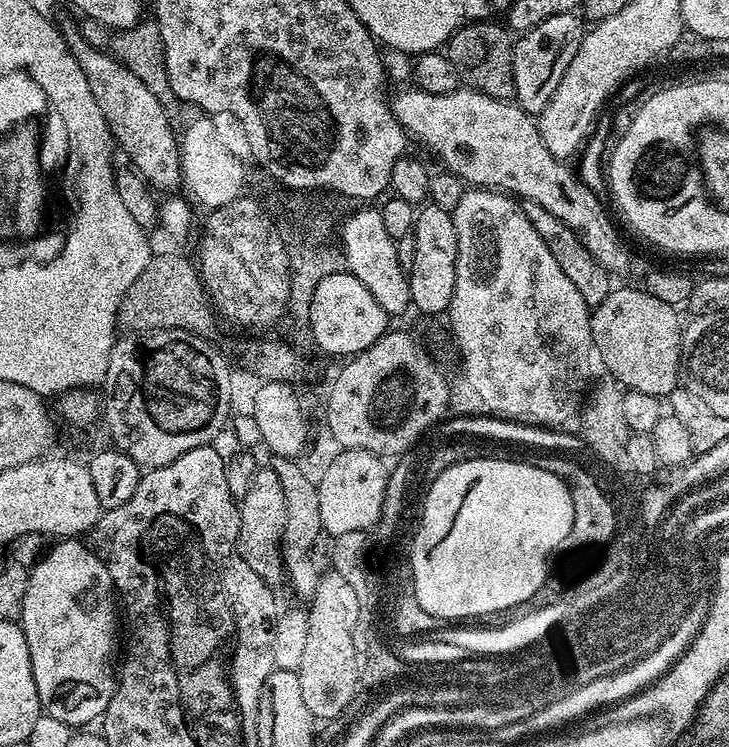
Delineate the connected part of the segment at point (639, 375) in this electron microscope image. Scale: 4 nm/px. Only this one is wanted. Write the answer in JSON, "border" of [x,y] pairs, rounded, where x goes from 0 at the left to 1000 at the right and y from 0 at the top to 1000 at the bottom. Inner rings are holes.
{"border":[[[841,384],[831,400],[811,414],[812,459],[824,477],[827,497],[857,521],[916,533],[936,509],[936,427],[927,418],[923,408],[897,399],[882,384]]]}

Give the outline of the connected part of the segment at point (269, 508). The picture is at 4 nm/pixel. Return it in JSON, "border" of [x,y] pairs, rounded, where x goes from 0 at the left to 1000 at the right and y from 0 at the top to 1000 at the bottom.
{"border":[[[366,624],[353,625],[348,635],[348,645],[343,645],[343,656],[328,665],[329,677],[329,720],[326,732],[329,746],[354,768],[354,774],[364,776],[366,782],[383,783],[385,775],[391,775],[388,747],[384,742],[384,722],[388,715],[391,692],[391,668],[387,661],[387,649],[381,635]]]}

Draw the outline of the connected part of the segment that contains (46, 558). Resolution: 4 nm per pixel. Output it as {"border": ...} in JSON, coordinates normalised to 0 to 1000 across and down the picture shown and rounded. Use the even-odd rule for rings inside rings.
{"border":[[[88,720],[64,735],[55,746],[55,750],[45,756],[38,767],[36,779],[36,801],[30,801],[30,822],[25,831],[29,843],[33,845],[36,865],[41,870],[41,886],[44,888],[44,901],[47,902],[47,918],[52,924],[55,946],[59,957],[69,961],[80,961],[80,967],[91,967],[100,972],[121,972],[125,964],[136,965],[143,957],[145,945],[151,945],[151,934],[156,934],[156,924],[162,909],[160,896],[154,894],[154,877],[159,873],[159,819],[162,825],[162,803],[156,797],[154,775],[145,763],[145,758],[137,751],[136,744],[119,727],[111,726],[104,720]]]}

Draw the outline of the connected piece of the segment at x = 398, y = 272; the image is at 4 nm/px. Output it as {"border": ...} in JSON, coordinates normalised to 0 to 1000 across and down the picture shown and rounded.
{"border":[[[494,276],[490,278],[494,280],[477,296],[473,293],[469,300],[469,311],[472,305],[471,352],[475,355],[476,363],[481,364],[486,372],[491,372],[491,378],[497,378],[497,383],[502,383],[502,388],[508,388],[508,394],[513,394],[513,404],[519,404],[519,410],[524,410],[524,415],[529,415],[534,424],[543,426],[547,418],[561,416],[565,406],[565,395],[560,382],[560,365],[551,361],[551,356],[546,351],[543,323],[535,319],[535,313],[529,313],[529,303],[524,297],[520,277]]]}

